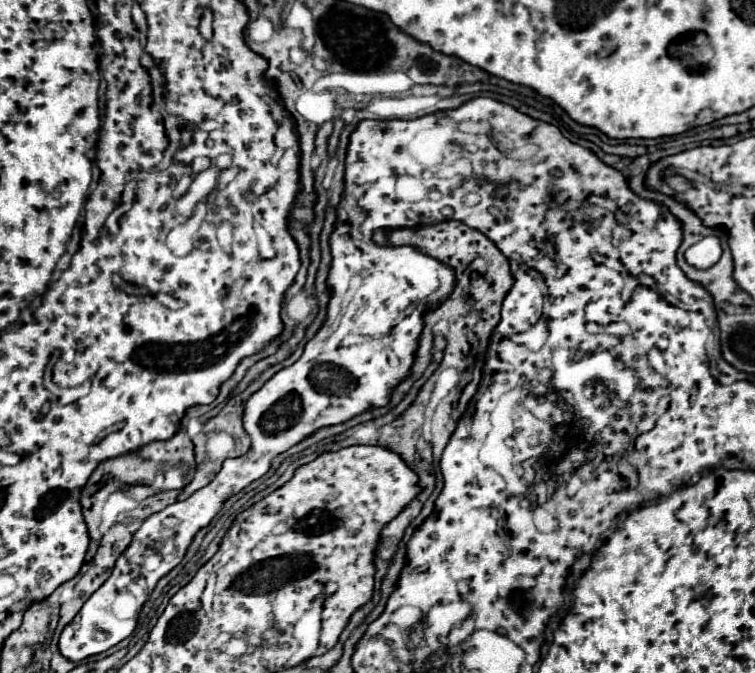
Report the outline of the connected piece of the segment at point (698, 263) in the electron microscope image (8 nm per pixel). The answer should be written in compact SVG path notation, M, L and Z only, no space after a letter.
M704 237L702 241L694 243L692 247L686 249L684 257L690 265L694 265L696 269L708 269L712 267L722 255L722 249L720 249L720 239L718 237Z

